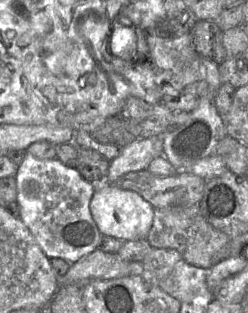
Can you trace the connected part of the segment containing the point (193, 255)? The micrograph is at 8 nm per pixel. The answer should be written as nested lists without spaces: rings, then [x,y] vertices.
[[[200,203],[190,207],[155,209],[152,227],[146,240],[152,248],[177,250],[183,259],[196,267],[211,269],[230,257],[232,237],[213,227],[204,216]]]

